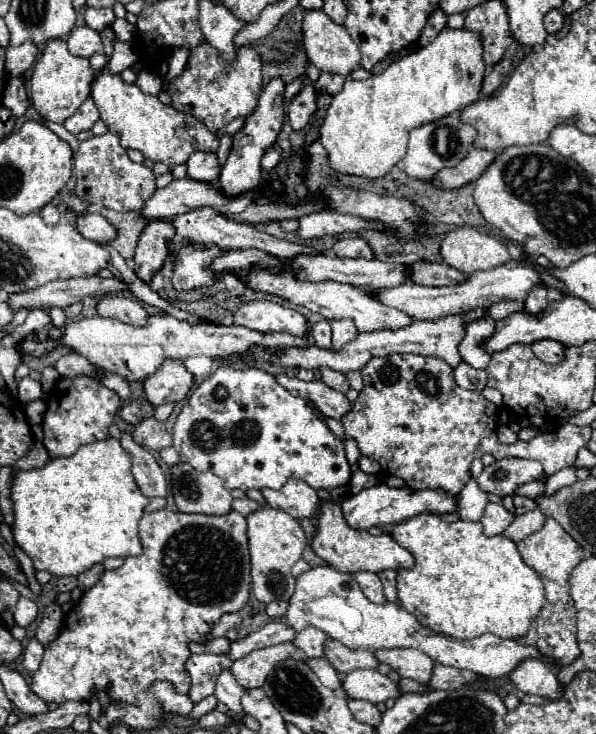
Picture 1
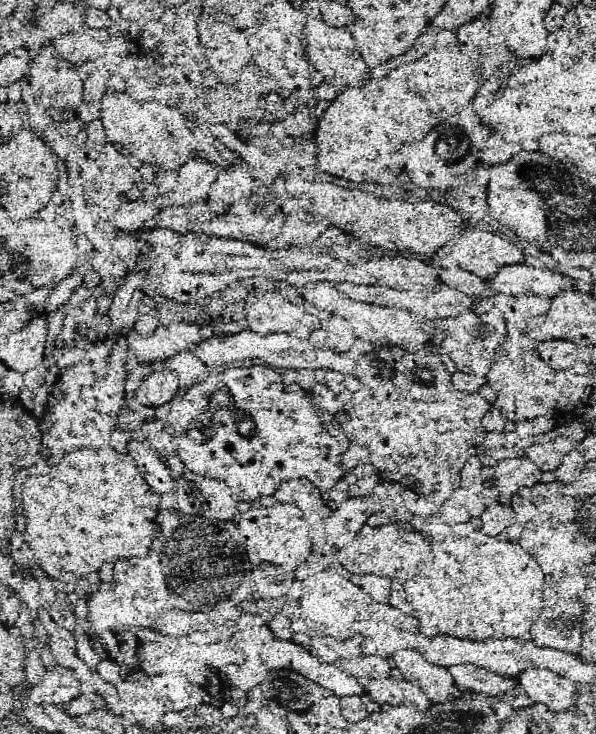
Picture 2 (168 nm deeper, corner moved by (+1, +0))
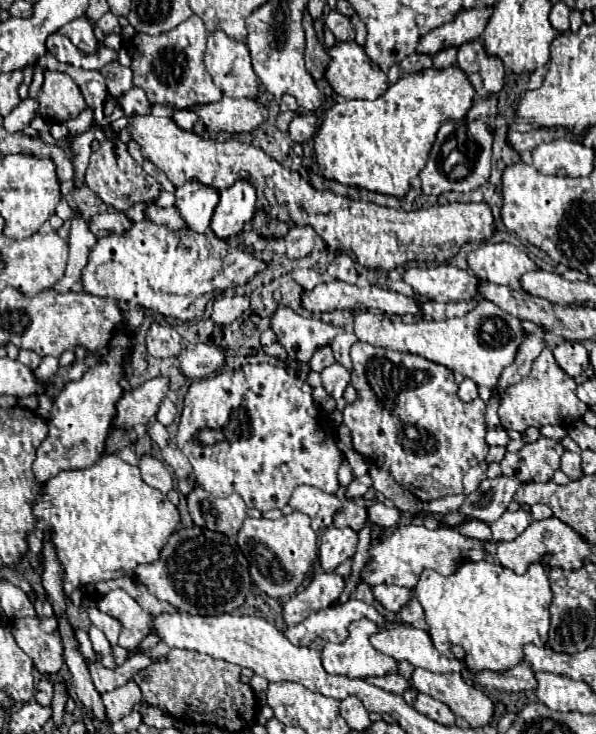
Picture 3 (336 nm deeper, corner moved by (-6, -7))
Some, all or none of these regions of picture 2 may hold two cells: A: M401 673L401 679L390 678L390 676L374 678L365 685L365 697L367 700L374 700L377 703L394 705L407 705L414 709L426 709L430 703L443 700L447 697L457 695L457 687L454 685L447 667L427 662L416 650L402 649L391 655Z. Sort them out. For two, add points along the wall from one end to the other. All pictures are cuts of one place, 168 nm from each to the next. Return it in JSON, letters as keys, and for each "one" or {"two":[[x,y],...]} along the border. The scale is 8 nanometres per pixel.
{"A":{"two":[[401,679],[413,681],[430,702]]}}

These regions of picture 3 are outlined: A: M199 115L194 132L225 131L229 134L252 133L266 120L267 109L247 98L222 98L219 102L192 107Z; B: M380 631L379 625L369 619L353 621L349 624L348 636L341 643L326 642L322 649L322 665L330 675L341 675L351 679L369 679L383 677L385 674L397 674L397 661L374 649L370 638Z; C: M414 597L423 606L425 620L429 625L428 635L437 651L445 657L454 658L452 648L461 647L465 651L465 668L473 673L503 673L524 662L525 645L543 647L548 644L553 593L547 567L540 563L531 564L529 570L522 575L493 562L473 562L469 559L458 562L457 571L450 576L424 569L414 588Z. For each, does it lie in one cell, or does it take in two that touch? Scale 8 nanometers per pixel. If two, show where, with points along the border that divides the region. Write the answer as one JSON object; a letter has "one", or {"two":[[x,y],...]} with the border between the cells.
{"A":"one","B":"one","C":"one"}

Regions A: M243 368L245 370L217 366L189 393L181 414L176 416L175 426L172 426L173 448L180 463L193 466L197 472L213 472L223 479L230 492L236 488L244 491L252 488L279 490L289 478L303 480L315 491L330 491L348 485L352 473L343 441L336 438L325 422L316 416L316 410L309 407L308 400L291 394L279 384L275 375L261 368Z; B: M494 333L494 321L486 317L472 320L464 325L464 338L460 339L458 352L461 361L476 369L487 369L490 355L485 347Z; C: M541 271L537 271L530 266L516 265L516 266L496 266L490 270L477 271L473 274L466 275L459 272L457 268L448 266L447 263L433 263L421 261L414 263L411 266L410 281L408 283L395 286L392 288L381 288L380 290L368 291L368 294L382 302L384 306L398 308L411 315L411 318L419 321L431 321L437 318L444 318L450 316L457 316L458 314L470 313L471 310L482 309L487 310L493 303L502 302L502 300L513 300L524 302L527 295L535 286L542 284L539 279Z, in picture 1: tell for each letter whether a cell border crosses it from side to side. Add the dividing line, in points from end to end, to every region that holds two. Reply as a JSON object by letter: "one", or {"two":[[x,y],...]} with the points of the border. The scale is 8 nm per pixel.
{"A":"one","B":"one","C":{"two":[[468,275],[464,281],[456,285],[432,286],[410,281]]}}

